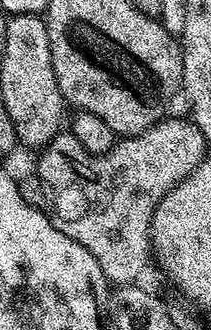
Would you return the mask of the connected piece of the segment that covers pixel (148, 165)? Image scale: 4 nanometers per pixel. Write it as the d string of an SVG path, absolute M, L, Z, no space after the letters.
M164 117L156 126L145 132L123 136L110 146L104 154L93 154L83 146L70 132L60 132L54 140L42 149L37 173L51 186L51 209L53 221L65 236L72 238L80 251L93 256L99 265L99 274L107 277L111 284L131 284L149 262L149 227L157 204L162 199L159 192L151 192L149 172L173 172L173 160L185 160L186 117Z

